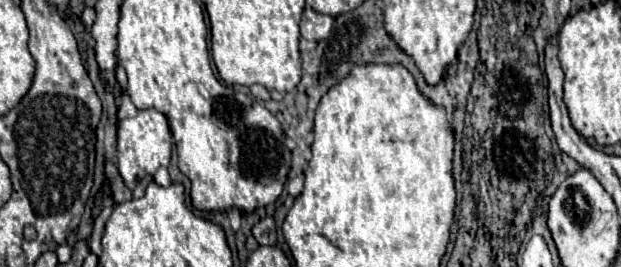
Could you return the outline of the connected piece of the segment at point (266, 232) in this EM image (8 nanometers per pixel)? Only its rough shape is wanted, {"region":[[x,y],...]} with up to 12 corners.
{"region":[[266,216],[254,224],[252,234],[258,244],[276,244],[274,218]]}

